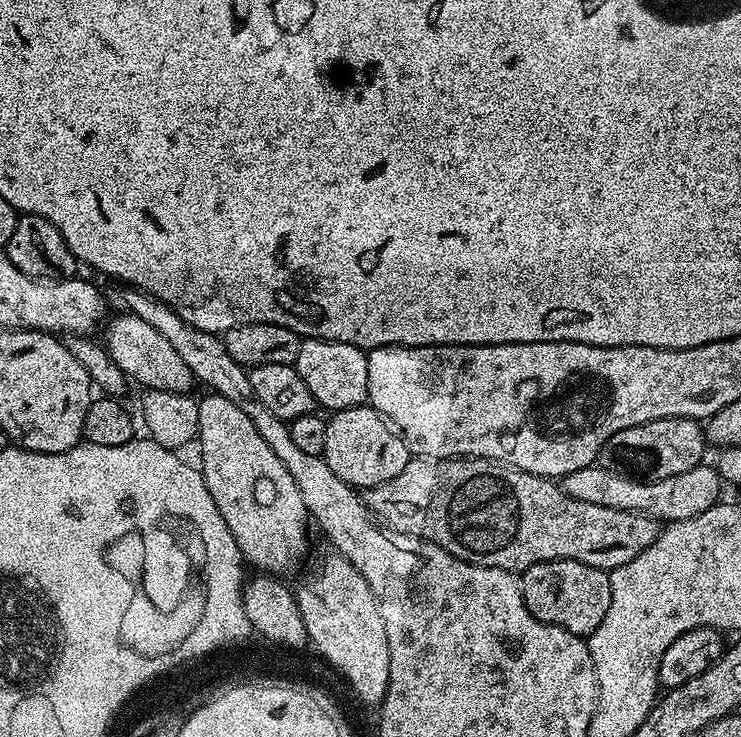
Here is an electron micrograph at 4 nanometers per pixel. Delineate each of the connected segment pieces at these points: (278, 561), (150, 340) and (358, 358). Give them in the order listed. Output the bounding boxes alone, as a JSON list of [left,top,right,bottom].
[[198,394,310,578],[108,314,194,392],[294,339,368,409]]

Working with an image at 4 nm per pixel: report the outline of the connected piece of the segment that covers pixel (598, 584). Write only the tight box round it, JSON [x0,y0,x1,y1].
[522,560,610,637]

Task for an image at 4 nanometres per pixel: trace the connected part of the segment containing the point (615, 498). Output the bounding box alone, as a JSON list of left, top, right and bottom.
[562,466,722,522]

